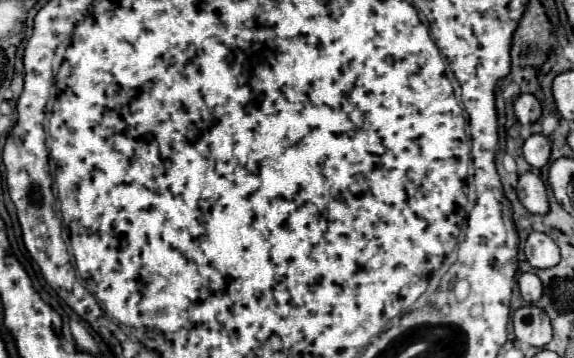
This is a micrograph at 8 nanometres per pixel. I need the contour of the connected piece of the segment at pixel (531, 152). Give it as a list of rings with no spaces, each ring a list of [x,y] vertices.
[[[533,134],[523,144],[523,156],[533,168],[543,168],[551,156],[551,140],[543,134]]]

